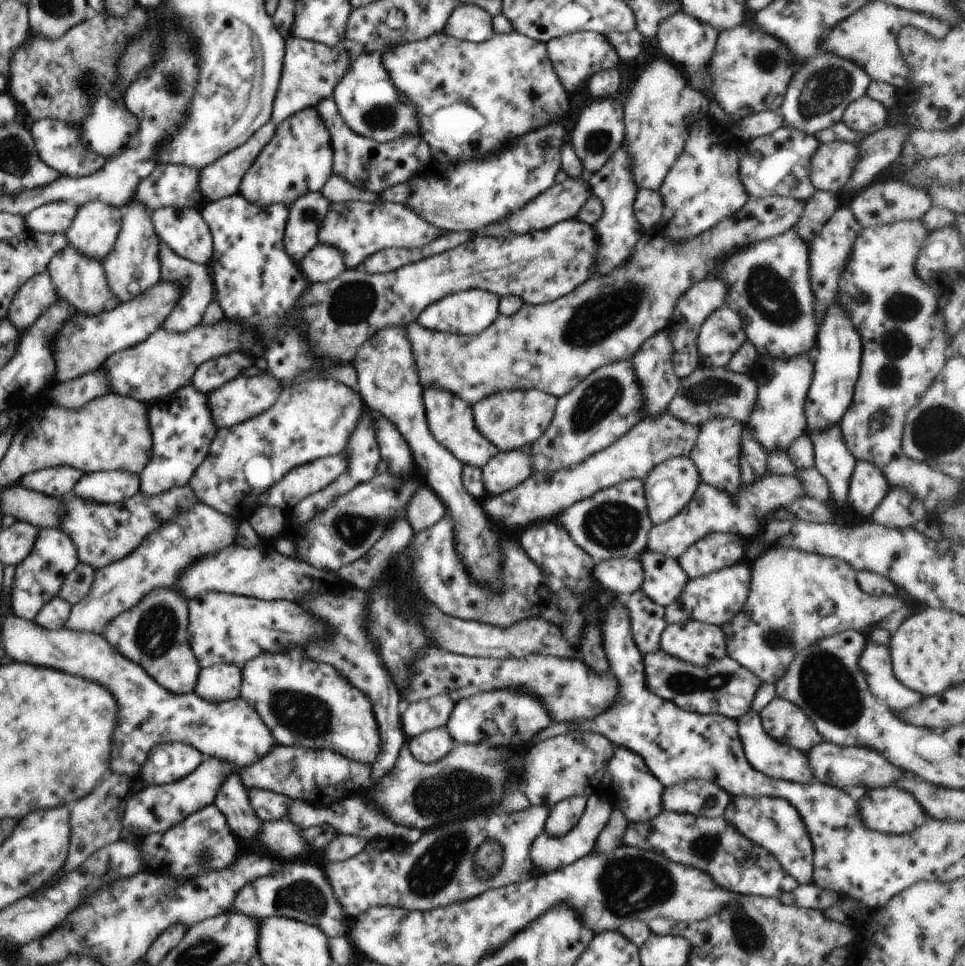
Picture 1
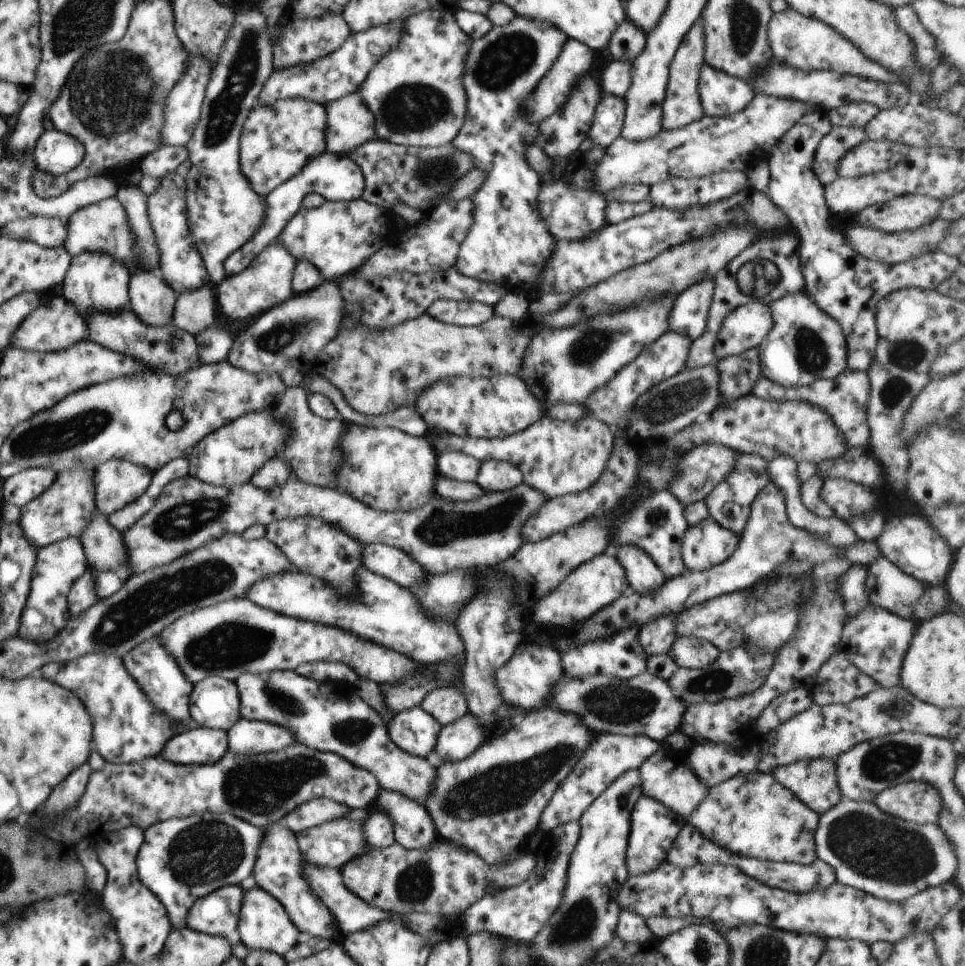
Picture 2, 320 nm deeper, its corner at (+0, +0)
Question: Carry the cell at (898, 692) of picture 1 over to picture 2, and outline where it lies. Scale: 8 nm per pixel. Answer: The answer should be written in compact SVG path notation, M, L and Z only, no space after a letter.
M868 602L867 606L848 619L842 630L839 650L844 652L851 664L854 664L861 673L870 676L877 686L896 687L901 685L901 670L904 654L910 648L912 636L915 634L917 621L904 619L895 613L884 610Z

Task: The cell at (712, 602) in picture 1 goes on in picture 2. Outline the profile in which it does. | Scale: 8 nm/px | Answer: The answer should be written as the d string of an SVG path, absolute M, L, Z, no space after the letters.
M678 615L659 617L640 627L640 646L646 654L669 654L677 640L675 618Z

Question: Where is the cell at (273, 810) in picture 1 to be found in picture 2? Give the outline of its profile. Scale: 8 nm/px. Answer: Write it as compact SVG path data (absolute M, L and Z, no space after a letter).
M321 797L302 804L293 812L290 812L282 823L292 833L300 833L304 830L321 826L331 821L342 819L351 812L351 809L343 803Z

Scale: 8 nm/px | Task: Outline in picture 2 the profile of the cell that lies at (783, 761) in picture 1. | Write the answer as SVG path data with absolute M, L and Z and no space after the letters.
M820 758L778 766L773 772L776 782L820 816L842 800L837 767L831 759Z

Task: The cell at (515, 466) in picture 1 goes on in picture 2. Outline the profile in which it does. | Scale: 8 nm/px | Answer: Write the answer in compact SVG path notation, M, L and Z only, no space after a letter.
M488 460L481 464L475 482L485 493L505 492L523 484L523 473L507 461Z

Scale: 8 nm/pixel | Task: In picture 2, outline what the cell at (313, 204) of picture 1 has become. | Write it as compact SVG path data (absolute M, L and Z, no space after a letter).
M274 240L262 253L256 254L243 272L225 277L220 285L215 287L218 314L230 320L250 320L252 316L260 316L288 301L288 298L294 295L292 280L297 262L295 257Z

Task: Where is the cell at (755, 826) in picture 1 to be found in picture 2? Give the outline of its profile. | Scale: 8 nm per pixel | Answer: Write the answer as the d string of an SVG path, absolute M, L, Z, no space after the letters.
M755 771L748 775L734 776L710 789L707 796L698 804L696 811L686 818L686 824L692 826L703 838L716 842L722 848L728 848L734 854L752 856L758 860L808 865L817 859L815 833L820 818L820 815L803 804L790 790L776 782L772 774L760 774Z

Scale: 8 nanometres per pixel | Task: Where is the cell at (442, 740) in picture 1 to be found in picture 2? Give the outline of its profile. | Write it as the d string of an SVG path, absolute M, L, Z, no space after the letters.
M419 707L394 714L387 724L389 738L404 752L428 758L434 751L441 725Z

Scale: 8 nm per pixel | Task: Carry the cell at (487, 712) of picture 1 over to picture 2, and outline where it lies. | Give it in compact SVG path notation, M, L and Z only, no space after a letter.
M469 713L463 718L456 720L447 726L441 726L440 733L437 737L434 752L440 756L442 763L456 763L465 760L470 754L473 754L484 742L484 738L489 737L490 733L486 732L483 725L479 724Z

